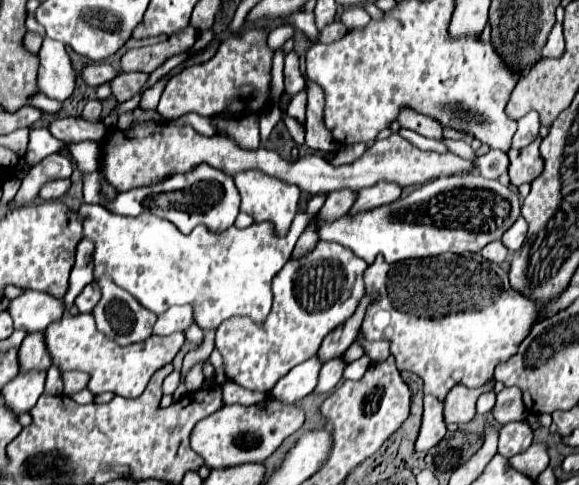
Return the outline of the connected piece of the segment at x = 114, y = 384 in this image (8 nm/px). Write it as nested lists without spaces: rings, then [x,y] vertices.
[[[93,314],[65,316],[59,322],[53,322],[53,326],[47,326],[47,330],[45,330],[45,344],[47,344],[49,356],[61,372],[81,368],[85,364],[85,356],[87,356],[87,374],[91,376],[87,388],[93,394],[115,392],[125,398],[139,396],[145,390],[153,372],[157,368],[165,366],[167,362],[171,362],[175,358],[175,354],[179,352],[179,348],[183,346],[183,342],[185,342],[185,334],[173,332],[169,336],[153,336],[145,342],[129,344],[123,348],[95,328]]]

